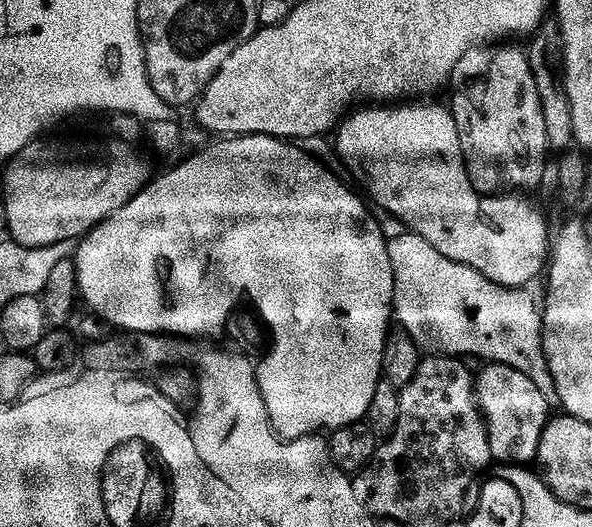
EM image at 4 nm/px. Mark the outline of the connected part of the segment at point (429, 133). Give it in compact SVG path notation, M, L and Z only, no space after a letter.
M393 101L393 102L390 102L388 105L361 105L361 106L358 106L356 109L353 109L353 110L358 109L358 111L350 110L348 114L346 114L344 118L342 118L340 122L336 124L336 127L335 127L335 132L337 131L338 157L341 158L343 162L345 162L346 169L349 170L350 173L353 174L354 177L357 178L358 181L361 182L363 186L365 186L366 192L364 191L364 194L366 196L368 196L367 194L369 194L370 197L373 198L374 201L377 202L378 205L381 206L382 209L385 210L387 214L394 215L394 217L397 218L398 221L401 223L406 223L406 225L404 226L408 228L410 232L418 234L419 237L423 237L423 240L429 242L432 246L434 246L435 249L439 251L439 253L443 253L443 255L447 258L450 258L451 261L461 262L463 265L470 266L471 269L478 270L479 273L483 275L483 277L489 278L491 281L498 283L501 286L524 288L526 285L529 285L529 282L531 282L532 279L535 278L536 275L540 273L540 271L542 274L542 271L544 270L544 267L546 266L546 263L548 262L548 259L549 259L551 235L550 235L550 232L549 232L549 235L547 233L547 225L545 223L544 217L541 215L538 207L535 204L531 203L527 198L521 196L524 194L499 191L499 192L496 192L494 195L478 195L478 192L475 190L473 183L469 179L468 171L465 170L465 159L463 158L463 156L461 156L461 146L459 145L459 133L455 129L455 121L453 120L453 112L449 110L448 106L441 104L441 107L440 107L440 105L437 103L425 103L425 102L429 102L429 101Z

